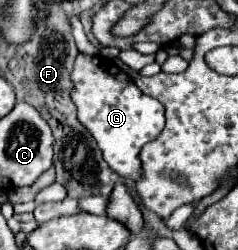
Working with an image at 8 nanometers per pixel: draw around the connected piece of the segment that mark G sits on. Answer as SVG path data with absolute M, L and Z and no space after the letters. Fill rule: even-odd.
M77 54L71 82L71 100L75 102L77 118L97 140L97 146L101 148L103 158L111 170L133 182L141 180L143 168L139 164L139 153L144 144L157 138L165 127L164 106L155 98L143 94L129 78L129 74L123 72L113 60L99 54Z

